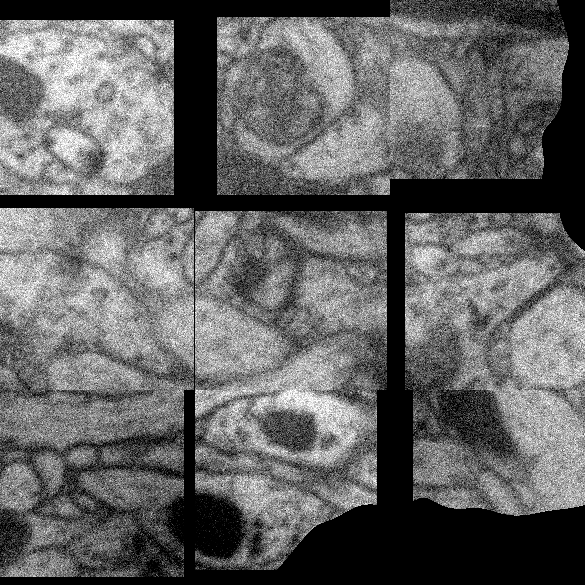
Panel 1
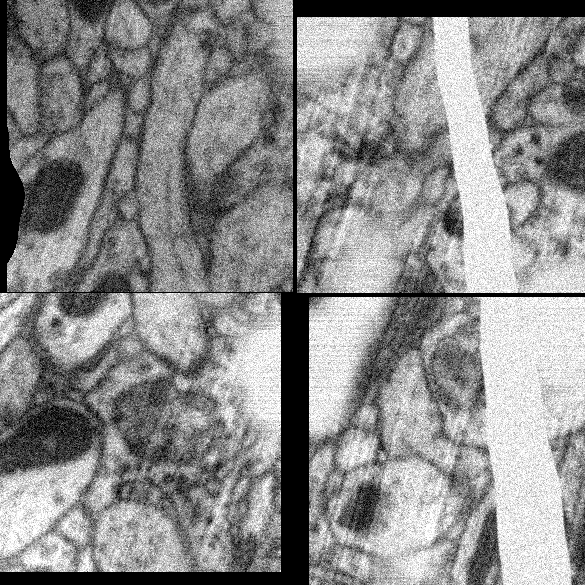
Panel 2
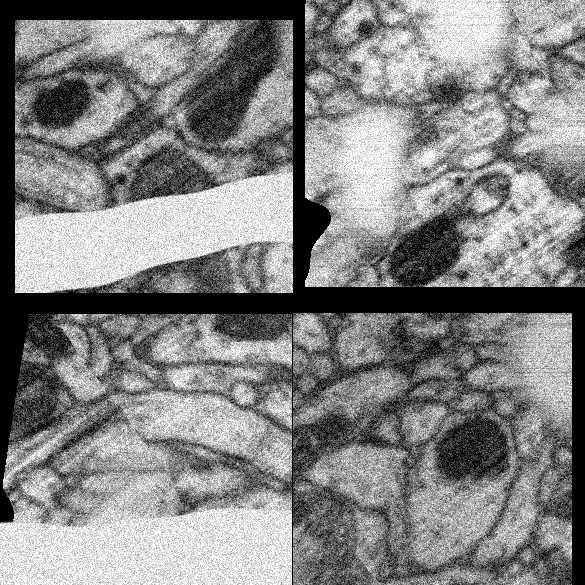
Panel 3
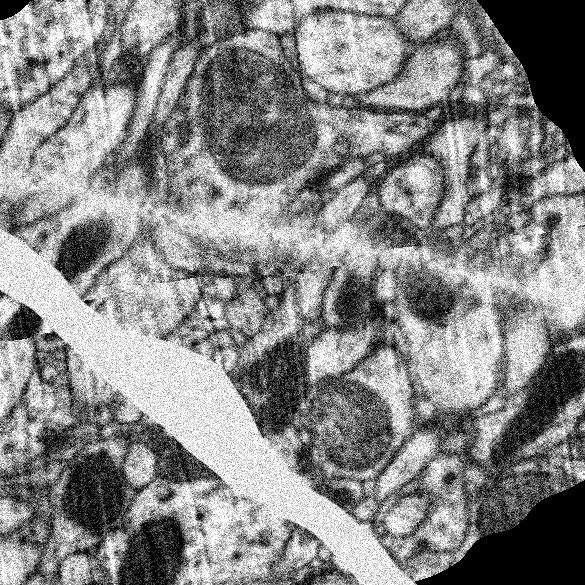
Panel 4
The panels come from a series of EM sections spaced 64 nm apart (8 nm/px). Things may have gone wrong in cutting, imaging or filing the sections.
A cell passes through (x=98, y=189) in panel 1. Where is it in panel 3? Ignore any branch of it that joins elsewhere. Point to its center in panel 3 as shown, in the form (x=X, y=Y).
(x=532, y=142)

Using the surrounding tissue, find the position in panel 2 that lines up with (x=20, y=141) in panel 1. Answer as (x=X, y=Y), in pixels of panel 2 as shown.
(x=535, y=154)

